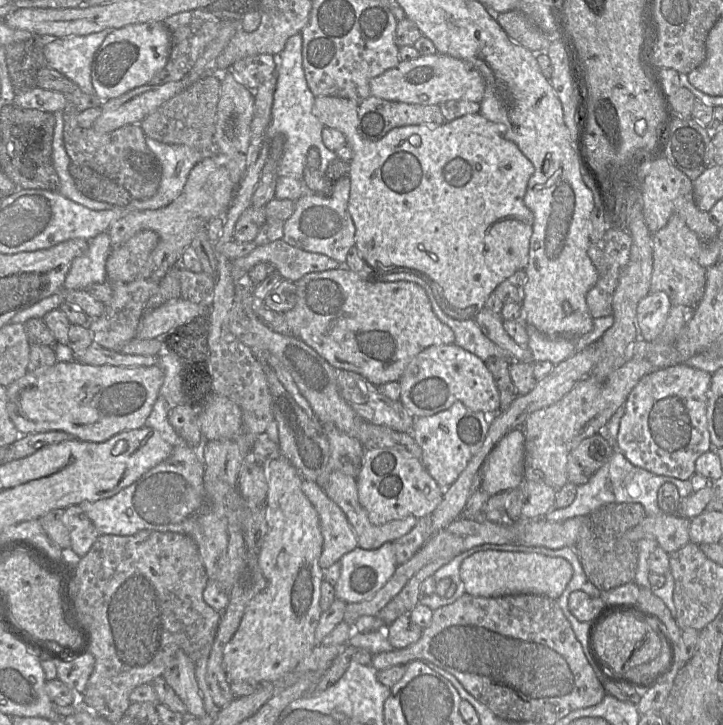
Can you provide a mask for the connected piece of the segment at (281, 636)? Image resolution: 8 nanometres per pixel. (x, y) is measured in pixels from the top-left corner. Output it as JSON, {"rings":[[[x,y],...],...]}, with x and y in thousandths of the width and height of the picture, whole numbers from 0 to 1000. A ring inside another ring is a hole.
{"rings":[[[368,633],[367,654],[371,677],[365,699],[371,731],[355,763],[355,772],[369,808],[344,829],[326,872],[310,894],[308,920],[317,942],[375,942],[407,924],[437,891],[436,869],[445,846],[443,823],[448,786],[441,781],[441,770],[447,739],[440,708],[418,677],[418,657],[397,633]]]}

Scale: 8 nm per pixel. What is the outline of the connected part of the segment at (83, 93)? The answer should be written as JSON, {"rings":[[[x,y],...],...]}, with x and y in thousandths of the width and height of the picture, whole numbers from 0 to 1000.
{"rings":[[[144,40],[140,44],[94,52],[59,51],[64,52],[59,70],[65,91],[87,102],[112,124],[98,130],[89,130],[93,135],[93,141],[101,143],[108,154],[115,154],[122,149],[141,146],[144,142],[144,139],[137,137],[131,130],[126,110],[126,90],[131,72],[140,63],[148,48],[156,41],[159,40]]]}

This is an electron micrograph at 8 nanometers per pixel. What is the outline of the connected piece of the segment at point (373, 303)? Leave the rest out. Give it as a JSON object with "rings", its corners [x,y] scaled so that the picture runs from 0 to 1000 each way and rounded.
{"rings":[[[470,367],[466,371],[426,377],[415,383],[411,389],[408,389],[408,392],[411,396],[411,418],[405,426],[393,432],[396,444],[402,455],[404,462],[434,481],[458,505],[470,510],[492,513],[519,532],[526,532],[542,526],[550,526],[567,498],[578,487],[592,480],[593,477],[622,476],[629,470],[629,461],[627,455],[611,443],[609,443],[607,439],[602,434],[589,403],[577,390],[564,388],[528,389],[503,386],[477,367]]]}

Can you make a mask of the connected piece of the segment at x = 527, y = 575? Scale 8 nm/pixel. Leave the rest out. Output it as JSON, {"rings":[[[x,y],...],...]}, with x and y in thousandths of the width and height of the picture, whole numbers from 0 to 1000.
{"rings":[[[667,759],[651,764],[639,774],[636,797],[643,817],[654,822],[739,819],[769,828],[791,797],[791,781],[776,768],[761,768],[734,761]]]}

